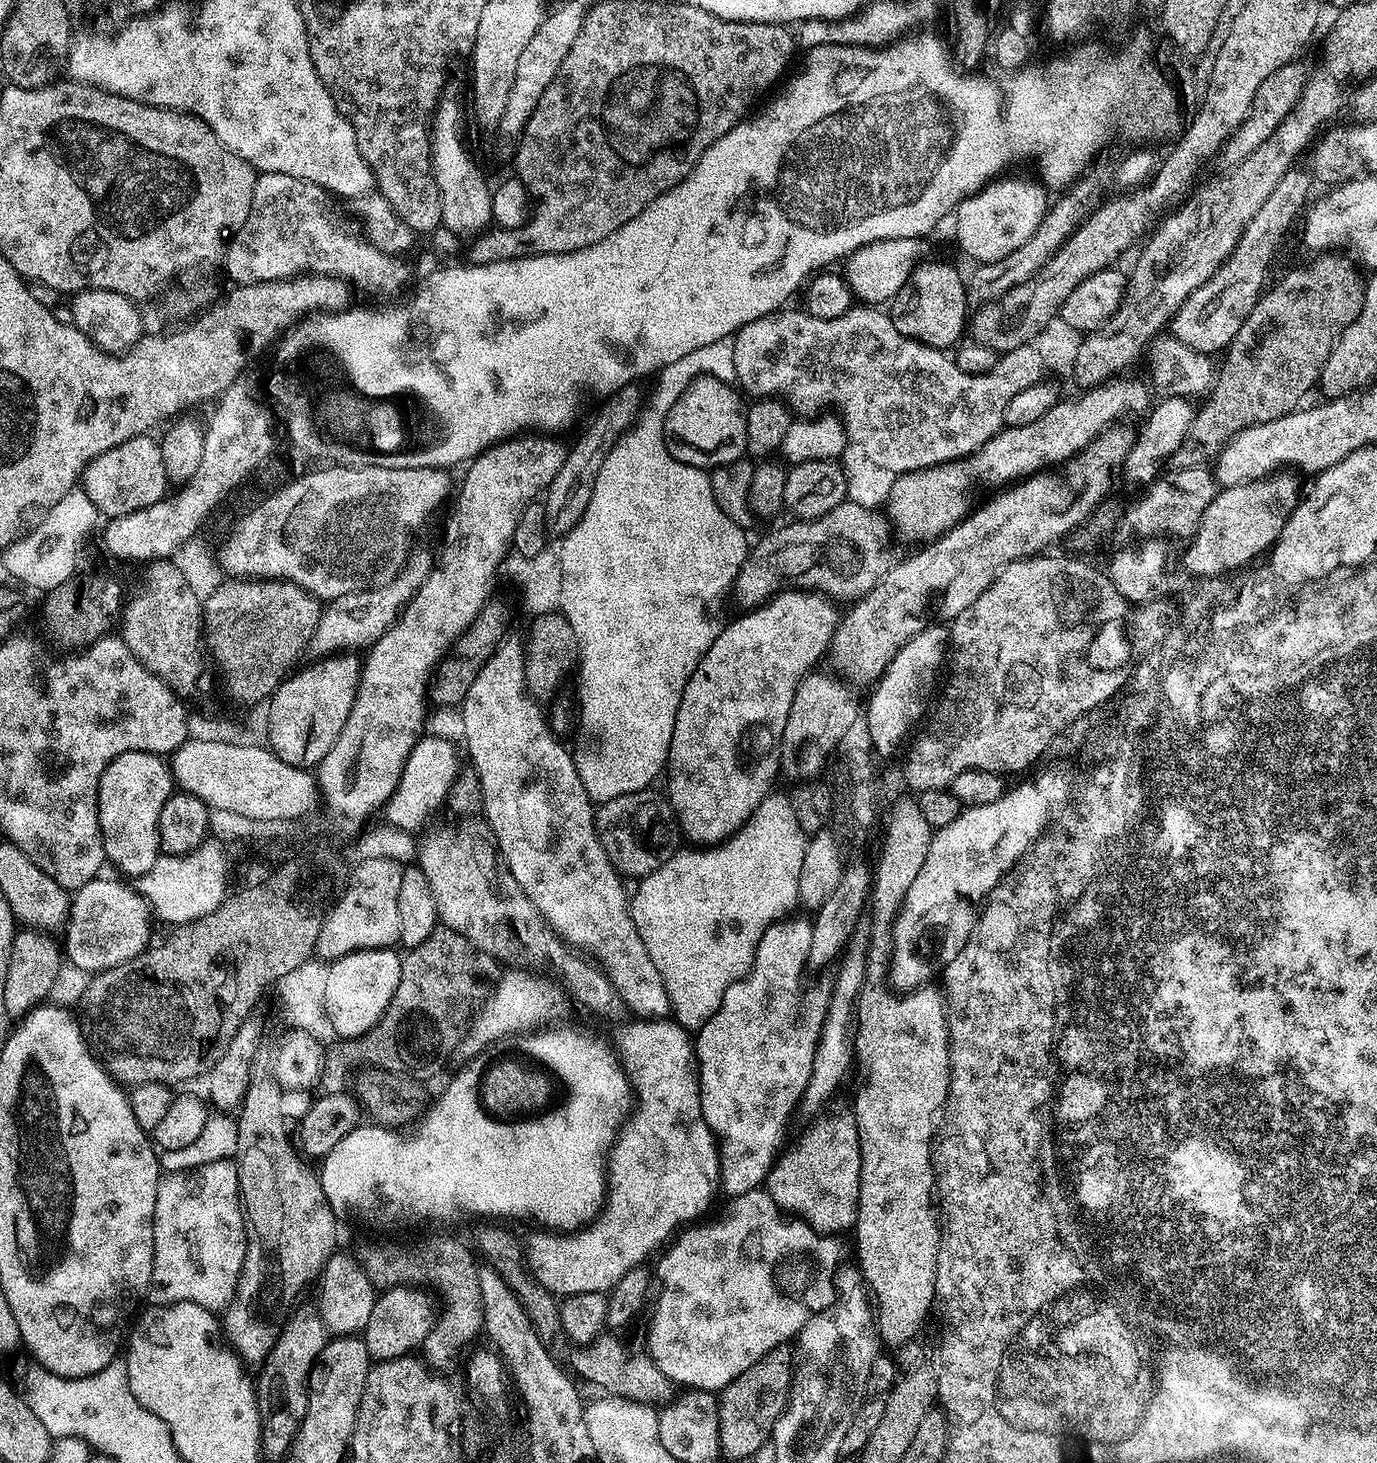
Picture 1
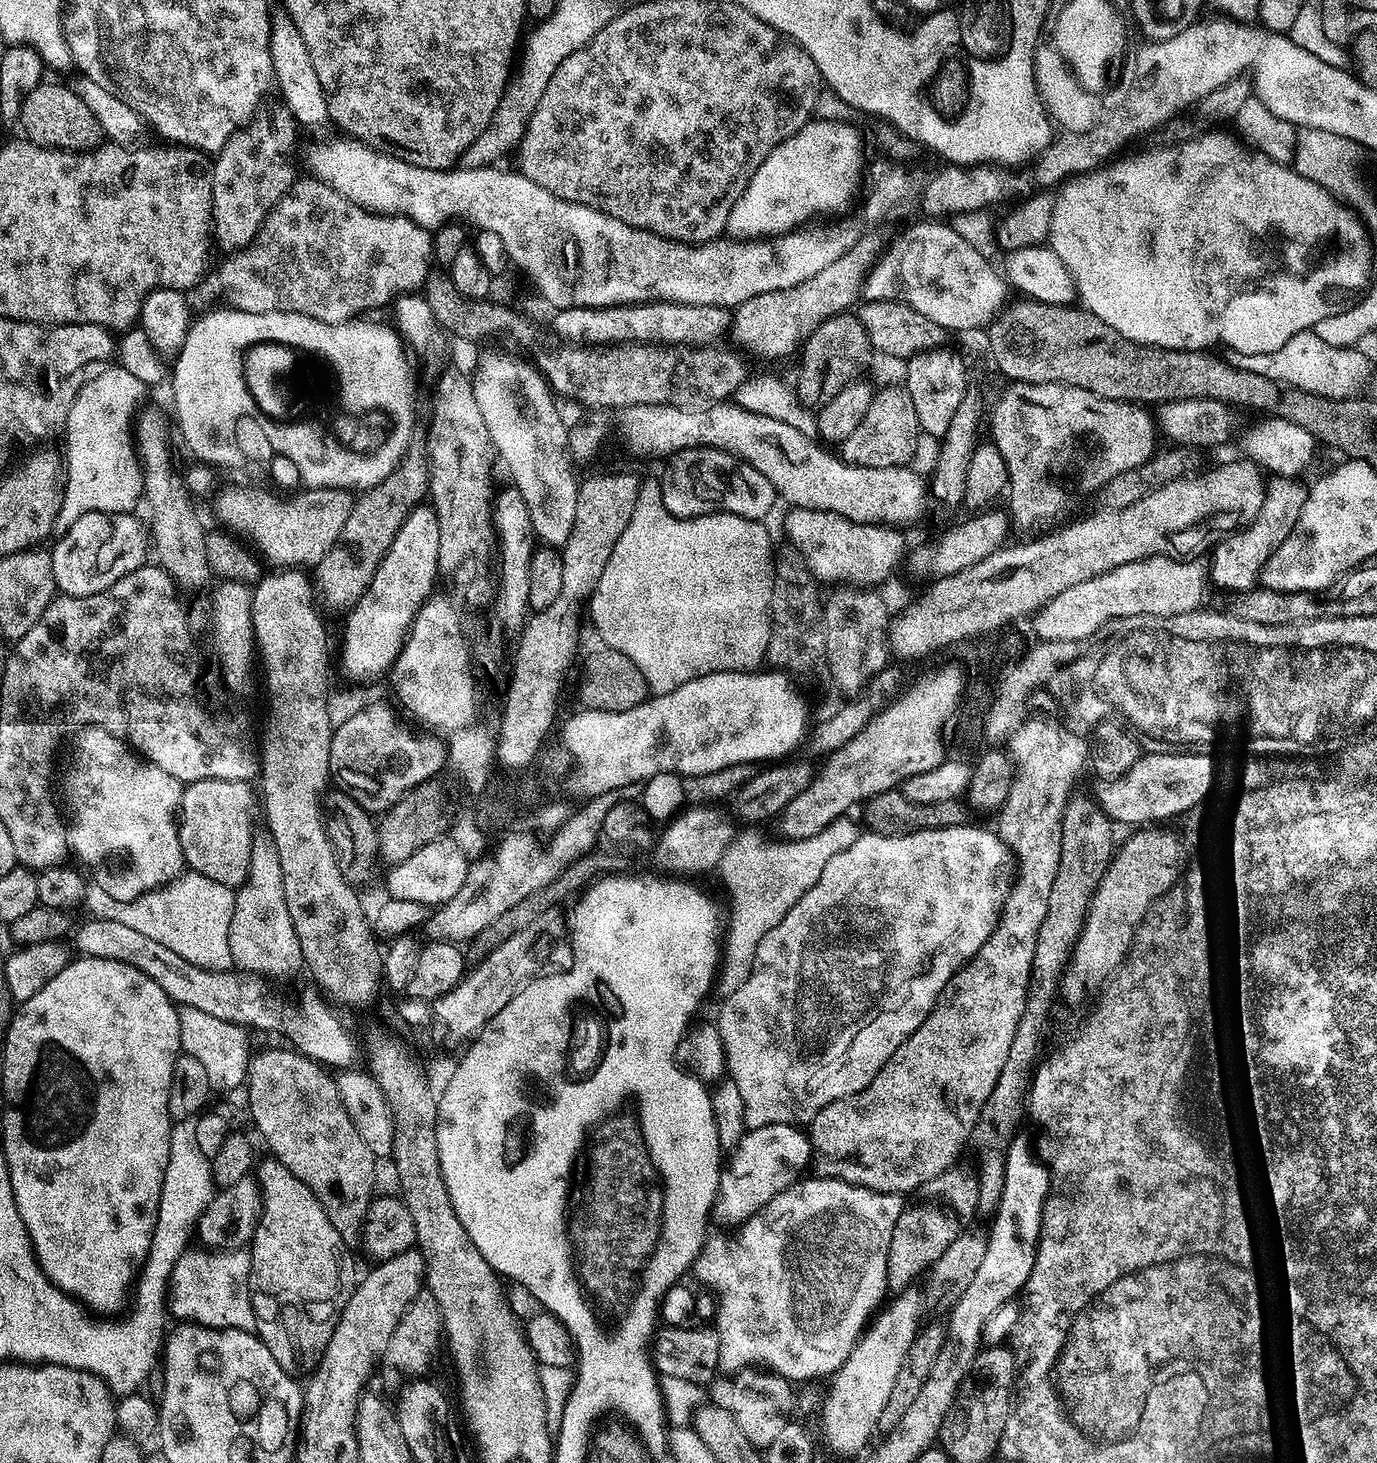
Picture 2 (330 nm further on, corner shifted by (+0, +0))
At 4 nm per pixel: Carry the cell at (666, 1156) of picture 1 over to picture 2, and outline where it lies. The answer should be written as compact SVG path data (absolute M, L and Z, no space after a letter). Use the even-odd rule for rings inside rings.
M771 1124L761 1128L748 1128L739 1147L731 1155L732 1160L727 1161L726 1170L720 1173L720 1193L716 1195L714 1205L714 1220L724 1228L739 1229L751 1218L755 1212L762 1210L770 1198L782 1194L791 1184L795 1184L797 1179L805 1175L808 1163L814 1160L814 1149L807 1131L801 1130L795 1124Z

